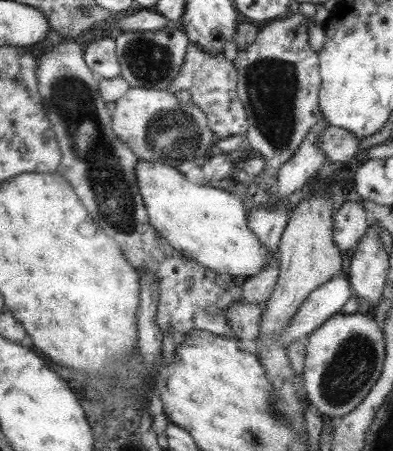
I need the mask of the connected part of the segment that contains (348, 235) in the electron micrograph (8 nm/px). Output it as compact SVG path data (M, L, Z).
M364 201L345 202L334 218L336 227L333 229L333 236L343 253L358 247L372 221Z

